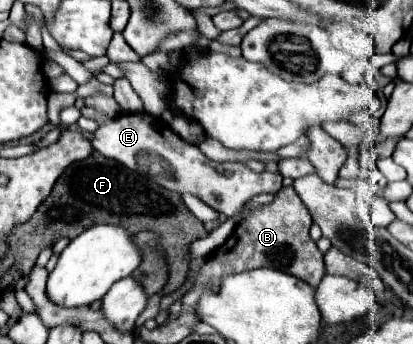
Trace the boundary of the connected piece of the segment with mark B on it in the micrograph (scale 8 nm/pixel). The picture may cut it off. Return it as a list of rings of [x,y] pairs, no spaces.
[[[284,186],[278,194],[274,194],[274,200],[270,204],[254,206],[252,210],[248,210],[246,218],[234,228],[232,236],[200,266],[196,280],[206,284],[232,272],[276,268],[280,272],[306,280],[310,286],[316,288],[320,278],[324,276],[324,260],[316,244],[310,240],[310,226],[312,218],[306,206],[302,204],[292,186]]]

